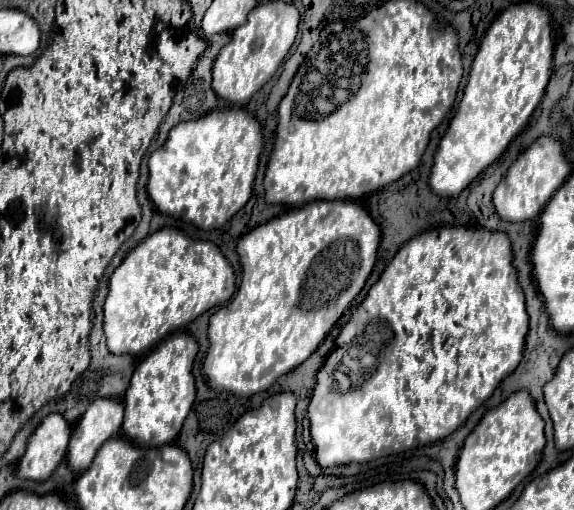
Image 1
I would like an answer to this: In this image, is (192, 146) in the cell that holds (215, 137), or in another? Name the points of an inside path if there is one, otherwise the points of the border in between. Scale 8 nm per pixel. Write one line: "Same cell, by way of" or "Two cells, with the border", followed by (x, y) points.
Same cell, by way of (202, 145)

